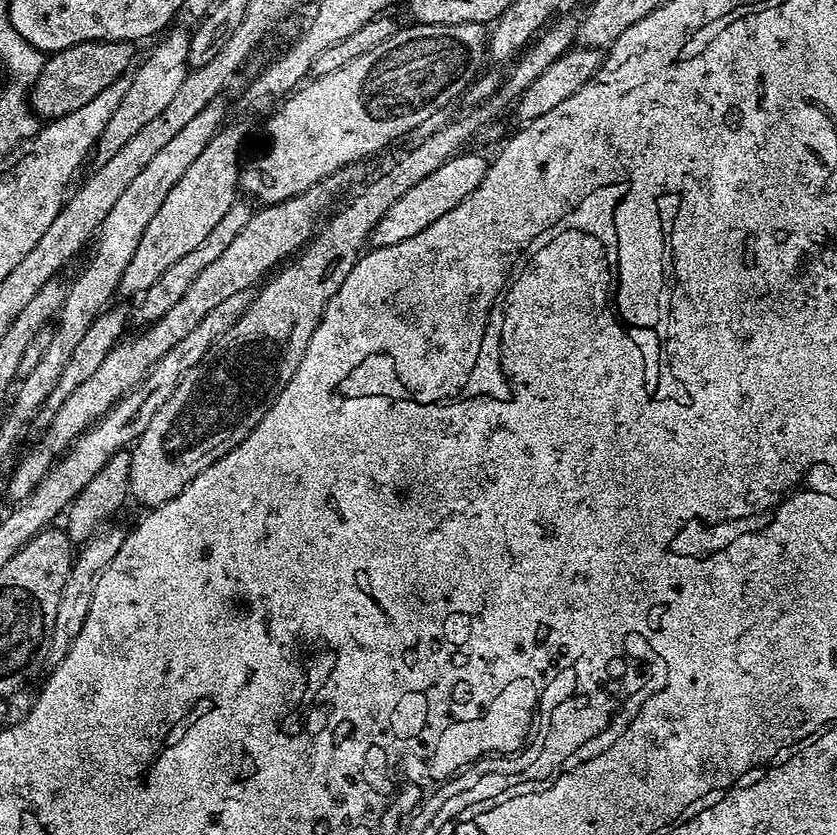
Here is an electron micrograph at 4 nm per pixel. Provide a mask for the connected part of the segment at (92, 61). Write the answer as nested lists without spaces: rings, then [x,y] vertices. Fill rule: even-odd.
[[[95,40],[51,53],[30,89],[30,104],[37,117],[45,121],[57,120],[86,106],[86,102],[106,90],[114,78],[125,75],[133,67],[132,48],[127,40]]]

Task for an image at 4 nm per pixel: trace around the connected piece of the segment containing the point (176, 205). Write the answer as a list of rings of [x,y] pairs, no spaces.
[[[231,124],[221,127],[214,138],[206,142],[206,150],[202,150],[202,154],[190,162],[190,170],[178,178],[178,186],[166,194],[166,202],[162,202],[158,214],[150,218],[150,226],[146,226],[142,242],[138,242],[138,250],[134,250],[130,266],[126,266],[126,274],[122,274],[119,291],[121,297],[135,297],[154,286],[154,282],[166,274],[169,266],[174,266],[178,258],[183,258],[189,250],[194,250],[194,246],[199,246],[206,234],[218,226],[219,220],[226,215],[226,210],[237,203],[236,188],[238,192],[242,184],[240,151],[244,148],[244,128],[240,124]]]

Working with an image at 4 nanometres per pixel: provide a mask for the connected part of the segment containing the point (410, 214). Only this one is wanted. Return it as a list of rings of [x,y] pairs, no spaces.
[[[461,151],[454,158],[442,162],[442,166],[438,166],[438,170],[434,170],[434,174],[426,174],[426,178],[422,178],[422,182],[410,186],[410,190],[406,190],[406,194],[402,194],[402,198],[398,198],[398,202],[394,202],[394,206],[390,206],[390,210],[386,210],[386,214],[382,214],[382,222],[378,222],[378,226],[374,226],[370,241],[371,247],[385,248],[394,246],[394,242],[406,242],[406,238],[414,238],[414,234],[426,230],[426,226],[430,226],[430,222],[438,222],[438,218],[442,218],[442,214],[450,214],[450,210],[454,210],[454,206],[458,206],[458,202],[462,202],[470,194],[474,194],[474,190],[478,190],[479,184],[482,183],[482,178],[486,178],[490,160],[489,157],[486,158],[479,156],[476,152],[468,151]]]

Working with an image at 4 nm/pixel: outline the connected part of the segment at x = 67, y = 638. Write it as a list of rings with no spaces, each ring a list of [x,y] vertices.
[[[112,527],[101,528],[75,553],[72,569],[66,578],[66,586],[62,586],[62,598],[58,598],[58,614],[54,614],[54,630],[50,649],[50,660],[53,665],[60,664],[62,658],[66,658],[74,638],[78,638],[82,630],[82,622],[86,622],[86,614],[90,614],[90,602],[94,602],[94,589],[97,588],[102,574],[106,574],[106,566],[110,566],[114,554],[122,550],[122,542],[126,535],[125,529]]]

